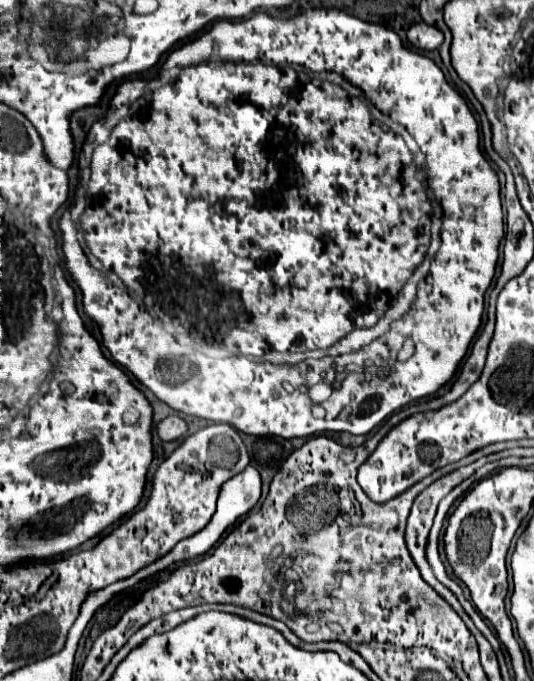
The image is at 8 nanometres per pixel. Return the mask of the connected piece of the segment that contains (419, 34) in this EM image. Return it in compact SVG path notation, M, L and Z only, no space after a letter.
M418 22L408 30L408 40L420 50L436 50L444 42L444 34L426 22Z

